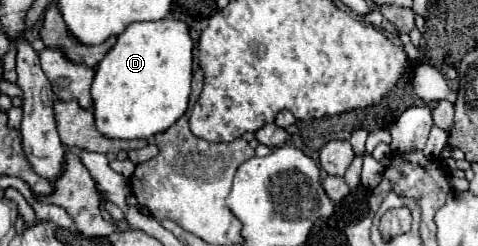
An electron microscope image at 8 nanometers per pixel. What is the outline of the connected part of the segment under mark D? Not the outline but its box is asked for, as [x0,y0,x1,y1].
[91,19,193,139]

